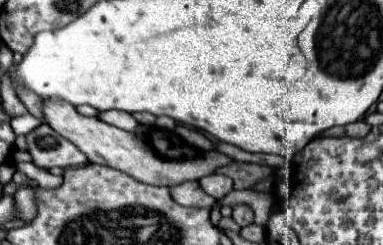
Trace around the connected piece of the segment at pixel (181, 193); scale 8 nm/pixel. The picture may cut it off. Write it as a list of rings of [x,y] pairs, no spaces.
[[[183,182],[177,186],[169,188],[171,198],[175,202],[179,202],[181,206],[193,206],[193,208],[209,208],[211,204],[215,204],[215,200],[211,196],[207,196],[201,188],[199,182]]]

